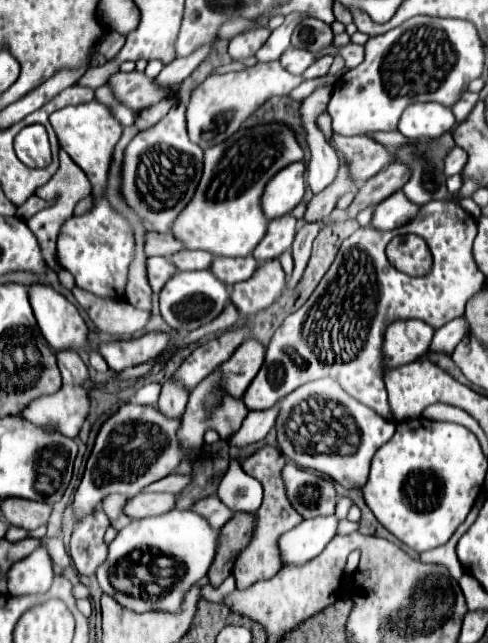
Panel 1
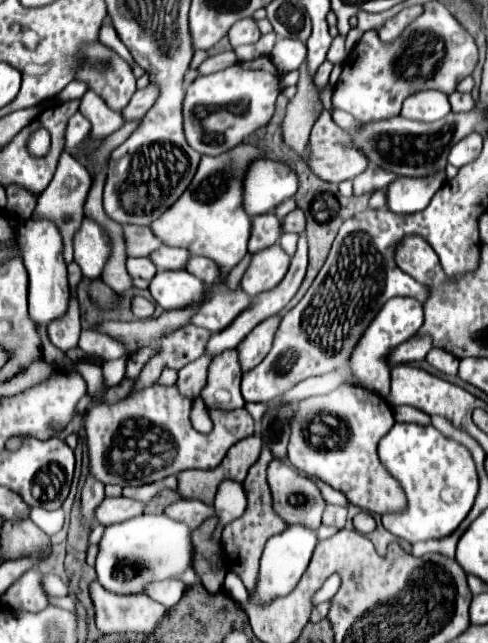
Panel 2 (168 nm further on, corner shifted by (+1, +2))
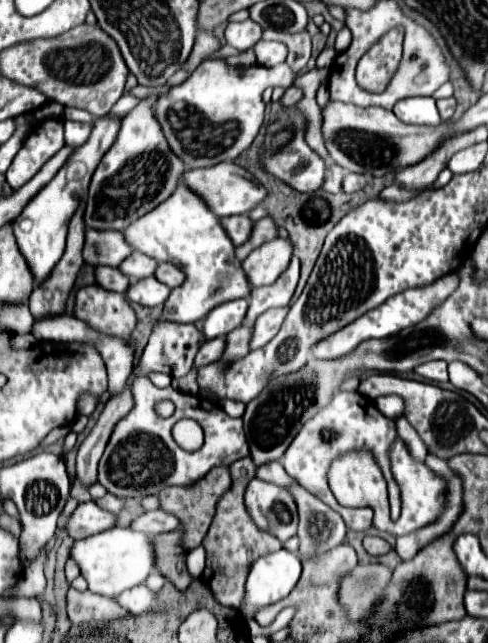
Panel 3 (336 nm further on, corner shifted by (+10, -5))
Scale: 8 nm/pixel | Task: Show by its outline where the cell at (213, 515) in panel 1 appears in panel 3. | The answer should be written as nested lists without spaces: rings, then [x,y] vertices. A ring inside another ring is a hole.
[[[157,509],[157,511],[149,511],[149,513],[143,513],[141,517],[137,517],[129,529],[133,531],[141,531],[141,533],[149,533],[149,535],[157,535],[157,533],[167,533],[167,531],[173,531],[177,529],[179,523],[177,519],[173,519],[173,515]]]

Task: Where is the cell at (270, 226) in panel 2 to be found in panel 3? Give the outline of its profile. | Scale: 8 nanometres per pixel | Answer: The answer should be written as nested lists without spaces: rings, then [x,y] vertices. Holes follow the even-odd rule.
[[[233,215],[233,217],[223,217],[219,219],[221,221],[221,227],[225,229],[225,233],[229,235],[229,239],[235,243],[235,245],[241,245],[247,241],[249,233],[251,233],[251,227],[253,227],[253,221],[247,217],[247,215]]]

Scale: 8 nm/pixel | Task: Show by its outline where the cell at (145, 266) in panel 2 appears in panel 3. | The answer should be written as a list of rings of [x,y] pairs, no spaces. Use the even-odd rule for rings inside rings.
[[[95,267],[95,285],[103,287],[107,291],[123,293],[129,287],[129,277],[125,277],[115,267]]]

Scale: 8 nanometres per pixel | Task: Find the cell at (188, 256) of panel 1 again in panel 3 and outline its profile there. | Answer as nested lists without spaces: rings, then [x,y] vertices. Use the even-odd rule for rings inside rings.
[[[133,253],[133,255],[129,255],[129,259],[119,263],[121,273],[125,273],[131,281],[139,281],[139,279],[151,277],[155,267],[157,267],[157,261],[147,257],[147,255],[143,255],[143,253]]]

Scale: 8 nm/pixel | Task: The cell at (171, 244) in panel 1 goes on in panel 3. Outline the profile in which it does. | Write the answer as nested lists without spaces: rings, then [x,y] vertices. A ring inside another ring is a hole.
[[[85,231],[83,259],[89,265],[109,265],[117,267],[125,257],[129,257],[133,249],[125,243],[121,231]]]

